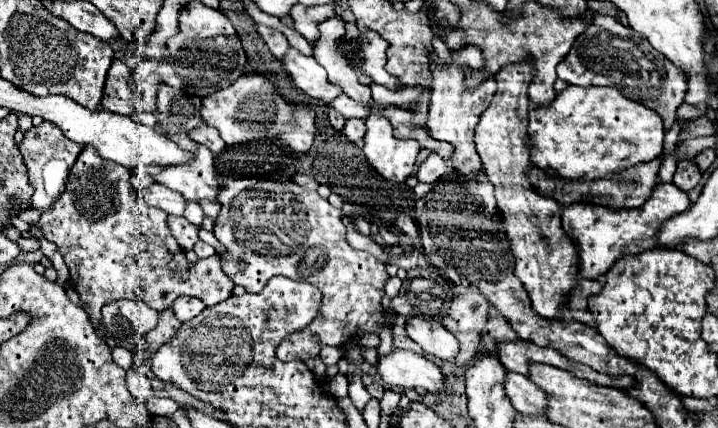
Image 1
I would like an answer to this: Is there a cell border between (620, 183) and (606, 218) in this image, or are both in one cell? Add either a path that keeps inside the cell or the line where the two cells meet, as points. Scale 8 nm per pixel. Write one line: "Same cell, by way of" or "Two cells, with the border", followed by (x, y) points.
Two cells, with the border (562, 209), (567, 206), (573, 206), (576, 203), (608, 207), (608, 209), (613, 210), (637, 209), (644, 205), (652, 196), (652, 191), (659, 182)

